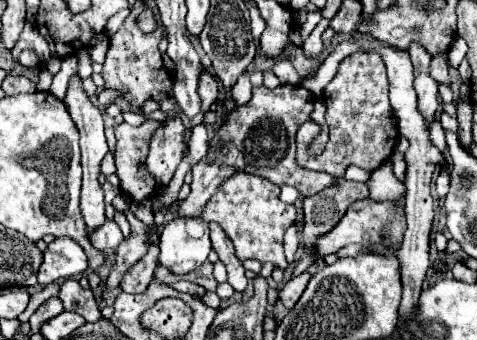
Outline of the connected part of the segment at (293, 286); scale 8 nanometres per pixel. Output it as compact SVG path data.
M304 272L304 274L288 280L288 282L284 284L284 288L280 290L280 302L282 302L286 308L292 308L292 306L298 302L298 298L302 296L308 280L310 280L310 272Z

